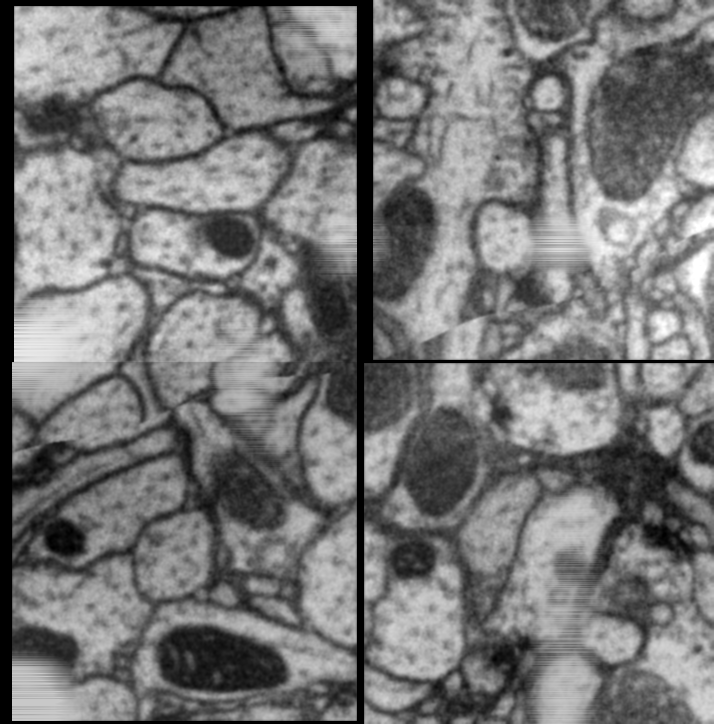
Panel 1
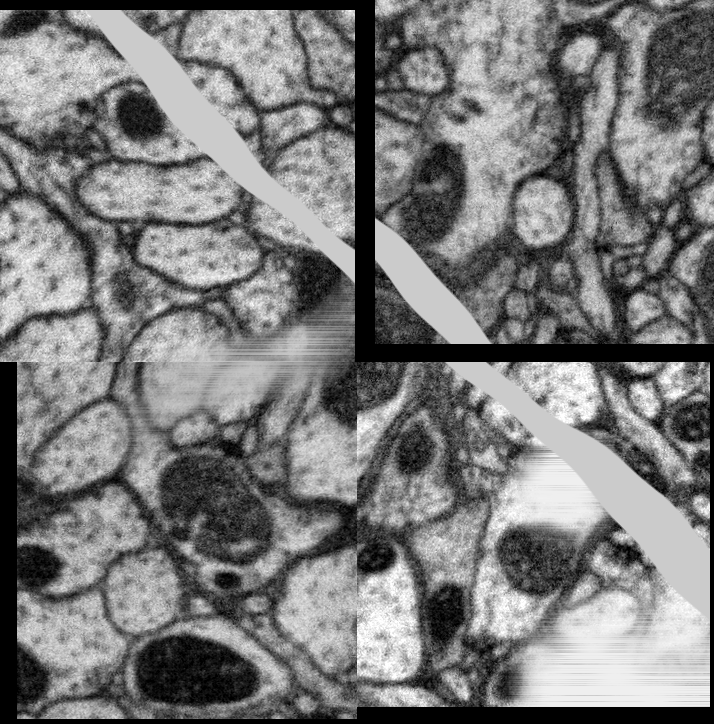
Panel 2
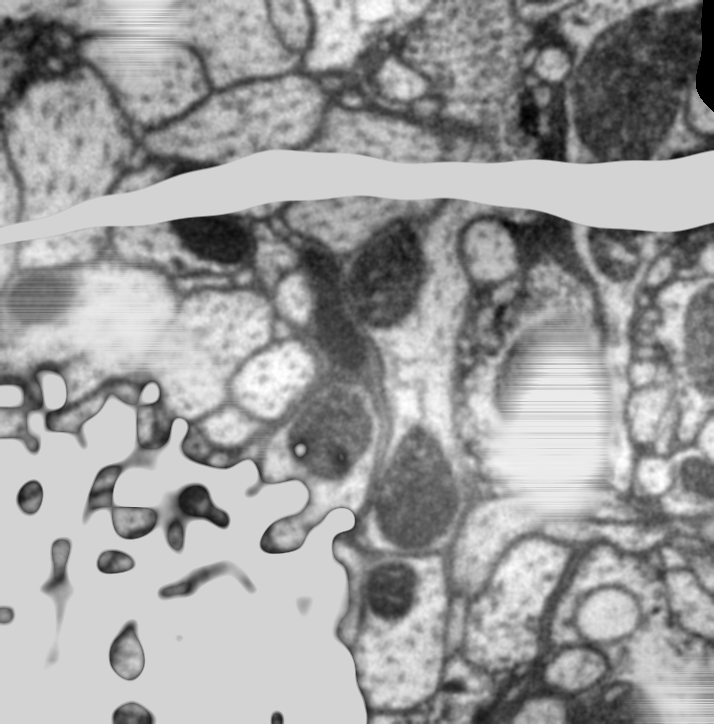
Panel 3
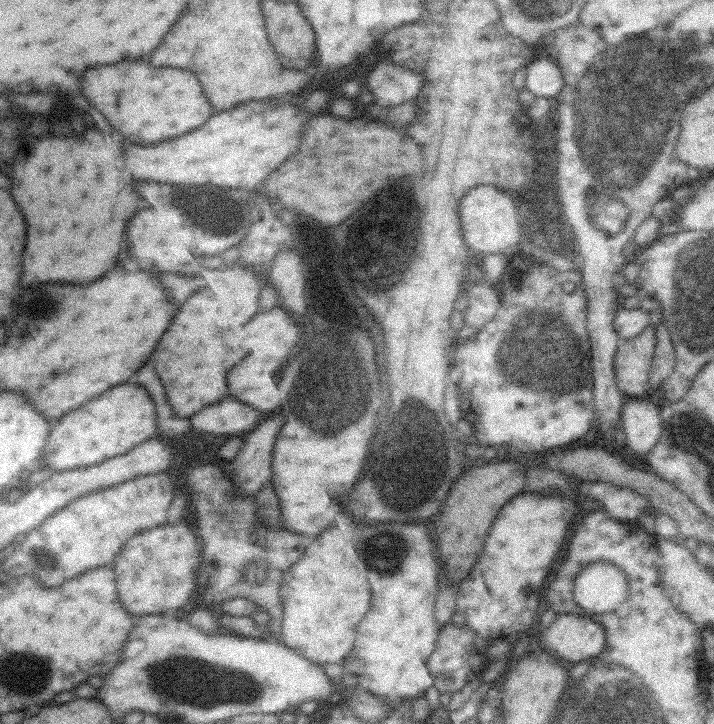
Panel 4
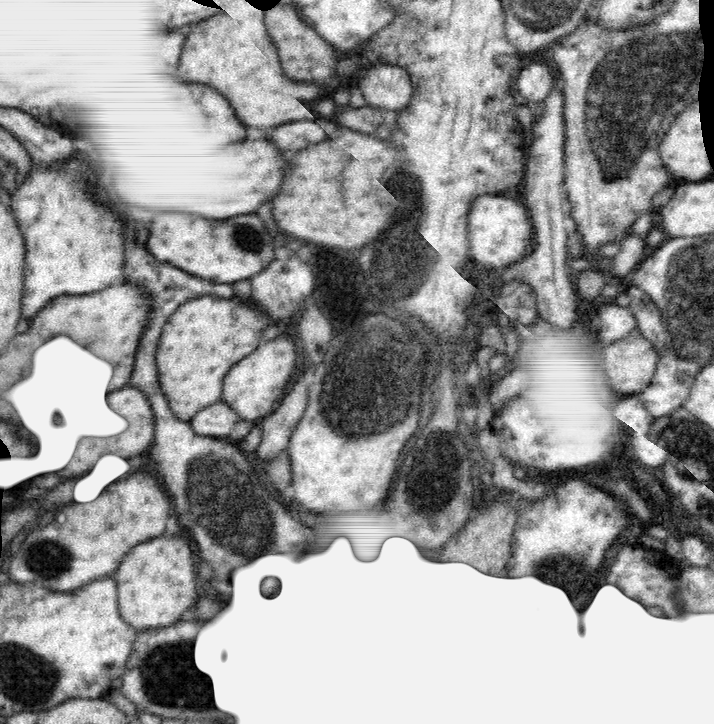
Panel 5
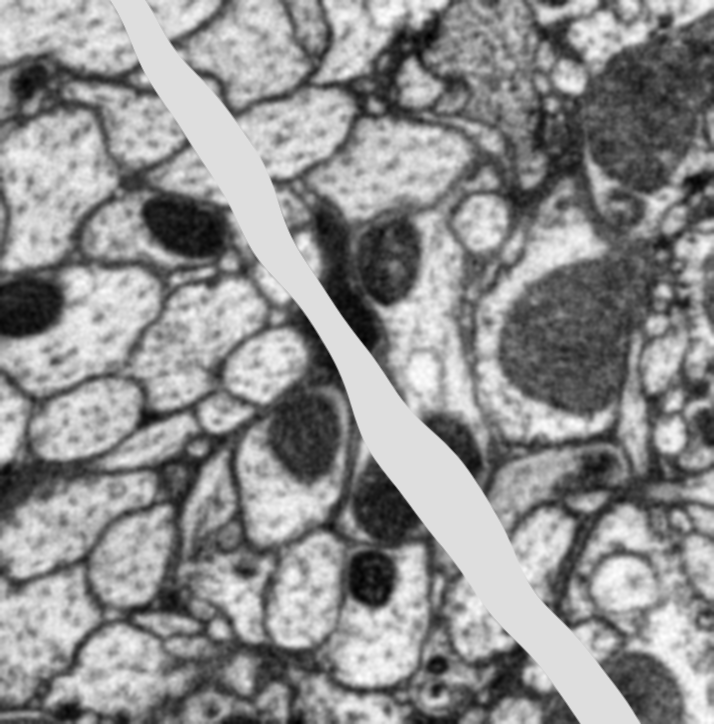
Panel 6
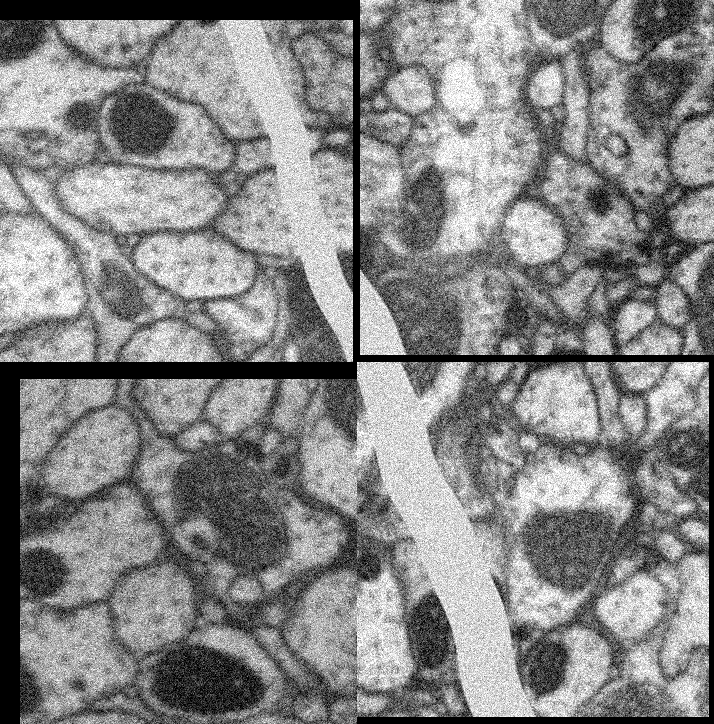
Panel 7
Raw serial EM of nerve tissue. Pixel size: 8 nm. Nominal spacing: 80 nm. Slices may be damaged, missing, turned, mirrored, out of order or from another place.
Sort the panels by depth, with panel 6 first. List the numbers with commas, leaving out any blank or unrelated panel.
6, 3, 4, 1, 5, 2, 7

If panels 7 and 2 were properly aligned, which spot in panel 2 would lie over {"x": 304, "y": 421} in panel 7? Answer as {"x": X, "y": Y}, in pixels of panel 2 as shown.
{"x": 304, "y": 406}

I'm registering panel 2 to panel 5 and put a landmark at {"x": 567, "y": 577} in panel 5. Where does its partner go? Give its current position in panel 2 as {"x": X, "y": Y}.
{"x": 540, "y": 562}

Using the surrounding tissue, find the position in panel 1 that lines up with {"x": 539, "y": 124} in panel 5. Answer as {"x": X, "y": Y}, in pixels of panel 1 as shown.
{"x": 550, "y": 136}

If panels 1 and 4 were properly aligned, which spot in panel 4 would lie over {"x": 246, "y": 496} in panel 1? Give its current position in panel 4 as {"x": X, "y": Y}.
{"x": 226, "y": 516}

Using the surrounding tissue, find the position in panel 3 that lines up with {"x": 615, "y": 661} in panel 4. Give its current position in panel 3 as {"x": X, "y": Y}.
{"x": 623, "y": 683}

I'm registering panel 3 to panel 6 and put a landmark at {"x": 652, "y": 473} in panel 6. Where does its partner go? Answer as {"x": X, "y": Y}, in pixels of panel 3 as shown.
{"x": 639, "y": 513}

